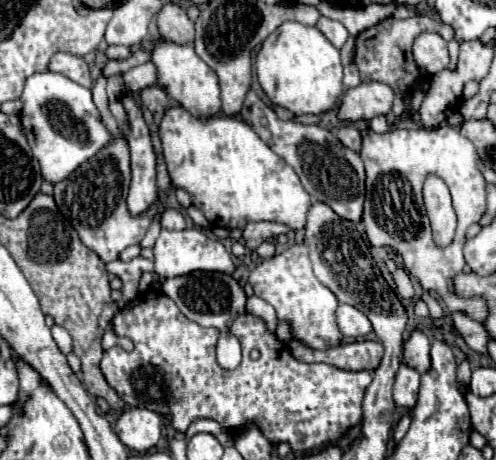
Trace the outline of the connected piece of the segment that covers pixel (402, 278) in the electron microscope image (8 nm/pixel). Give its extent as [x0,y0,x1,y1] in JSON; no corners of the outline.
[392,268,414,298]

